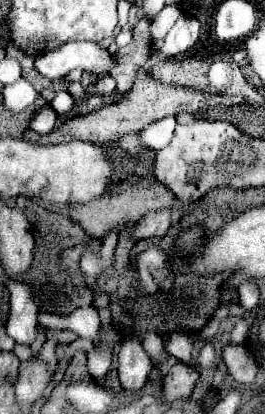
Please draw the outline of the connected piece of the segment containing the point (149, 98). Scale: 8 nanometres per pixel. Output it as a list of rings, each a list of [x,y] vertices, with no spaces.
[[[139,71],[139,77],[135,79],[133,89],[127,95],[123,95],[123,99],[119,103],[107,105],[107,107],[103,107],[99,111],[93,111],[89,115],[69,119],[59,129],[51,131],[49,135],[37,135],[35,131],[25,131],[23,139],[31,141],[31,143],[37,143],[37,145],[55,145],[55,143],[67,143],[67,141],[73,141],[73,139],[103,145],[103,143],[113,143],[115,139],[119,139],[127,133],[139,133],[145,125],[149,125],[153,121],[159,121],[163,117],[169,117],[169,115],[177,115],[179,111],[187,111],[197,119],[199,119],[199,111],[201,111],[201,119],[203,119],[203,111],[209,111],[209,107],[235,107],[235,103],[245,103],[245,97],[241,97],[241,95],[221,95],[221,93],[211,95],[211,93],[197,91],[197,89],[181,89],[181,87],[175,87],[175,85],[161,83],[159,79],[153,79],[151,73],[147,73],[147,71]]]

